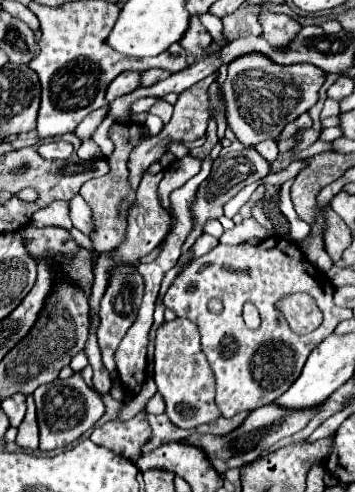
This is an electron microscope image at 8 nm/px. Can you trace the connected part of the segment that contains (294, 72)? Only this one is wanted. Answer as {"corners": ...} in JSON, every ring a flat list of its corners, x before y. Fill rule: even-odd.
{"corners":[[243,55,229,63,227,79,223,83,227,103,227,125,245,147,255,147,261,141,277,141,279,151,289,151,297,145,297,135,281,139,287,123,295,121,301,113,309,111,317,99,325,81,325,73,315,65,275,65,265,55]]}

